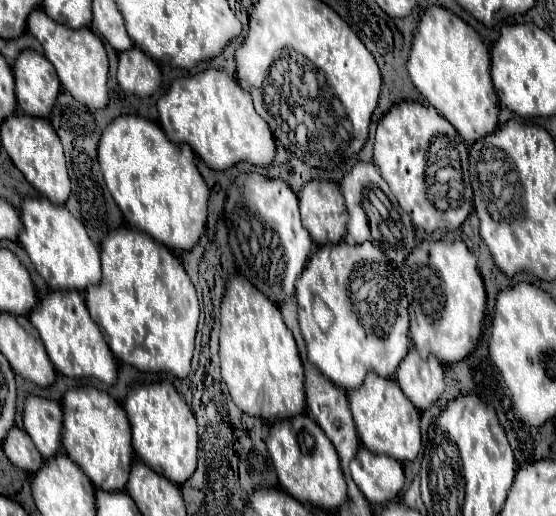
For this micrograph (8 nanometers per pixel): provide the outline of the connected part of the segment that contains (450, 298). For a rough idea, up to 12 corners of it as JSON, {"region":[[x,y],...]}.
{"region":[[463,242],[405,260],[409,336],[423,358],[463,360],[485,286]]}

